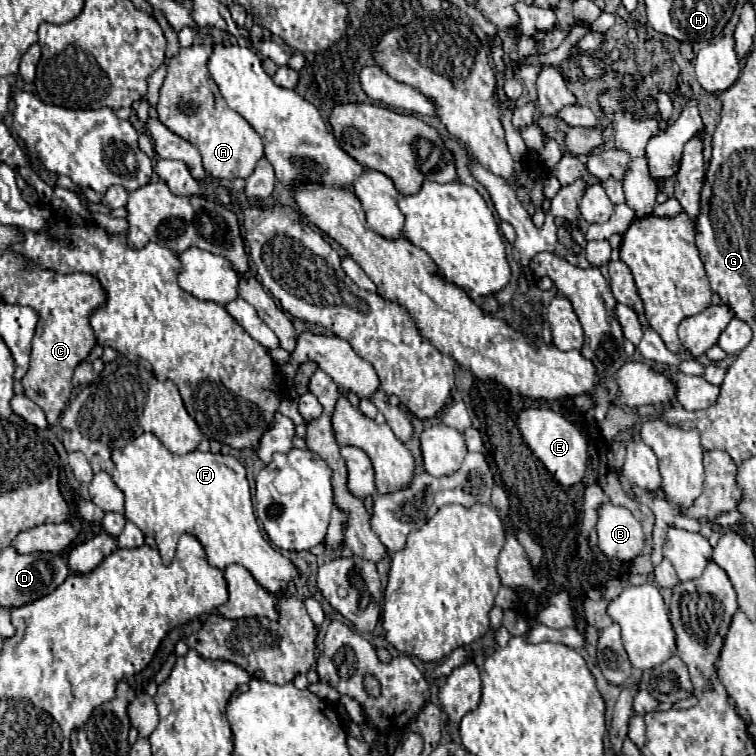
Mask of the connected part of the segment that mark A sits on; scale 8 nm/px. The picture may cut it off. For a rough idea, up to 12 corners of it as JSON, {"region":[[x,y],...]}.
{"region":[[211,45],[181,47],[159,121],[215,179],[247,179],[263,141],[225,105]]}

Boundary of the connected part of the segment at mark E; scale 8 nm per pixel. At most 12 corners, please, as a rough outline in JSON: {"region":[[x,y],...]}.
{"region":[[523,409],[519,431],[561,485],[583,479],[587,441],[553,409]]}

